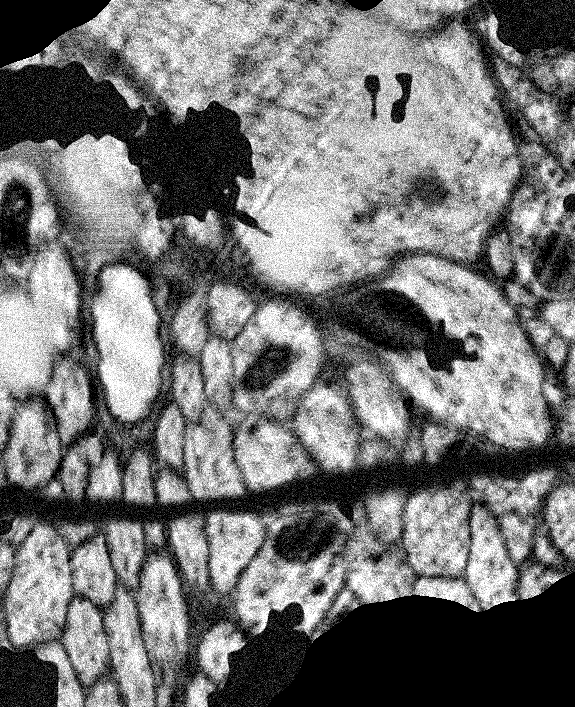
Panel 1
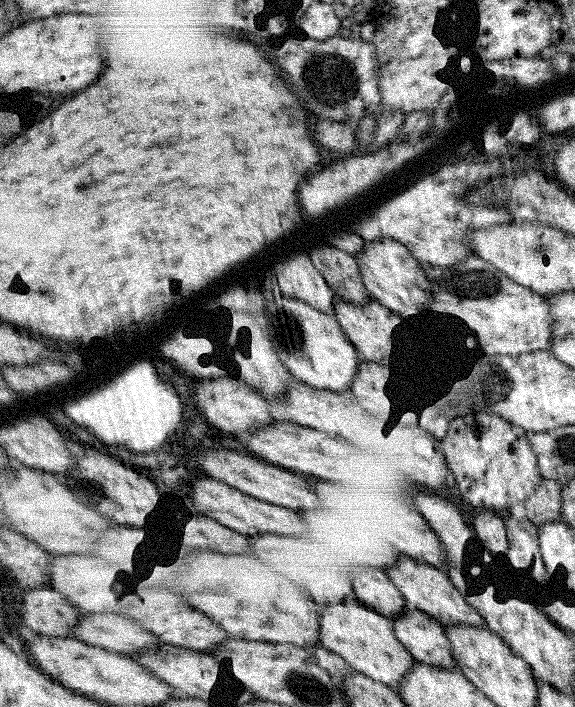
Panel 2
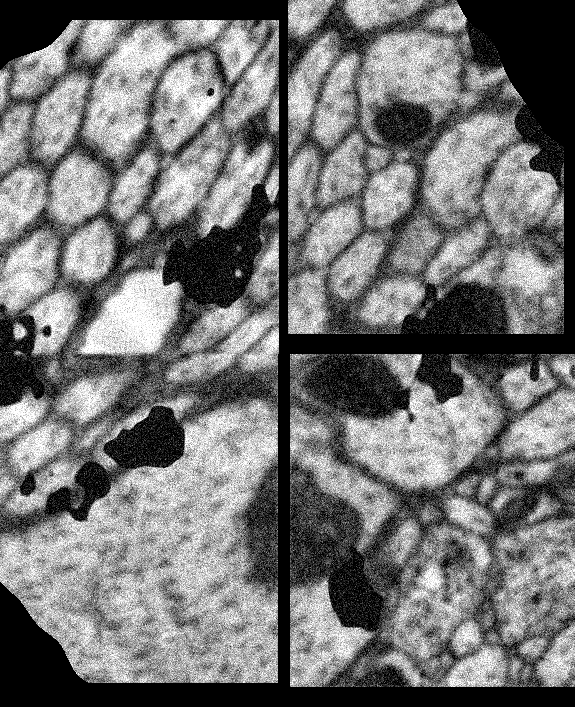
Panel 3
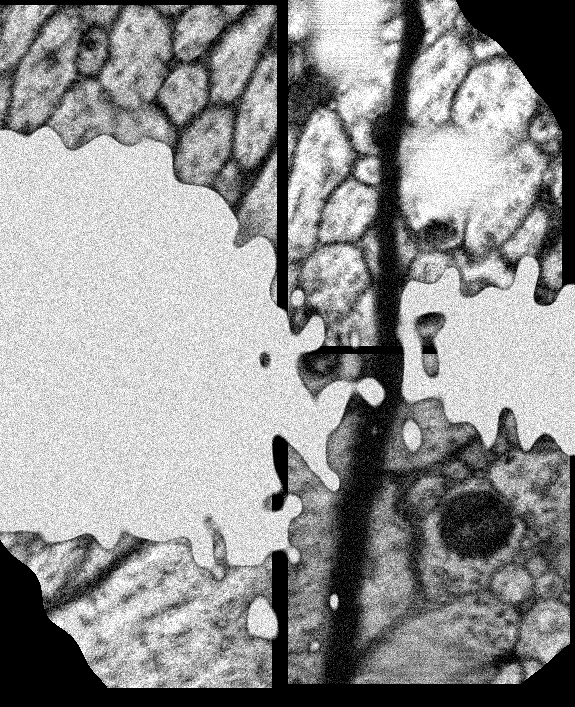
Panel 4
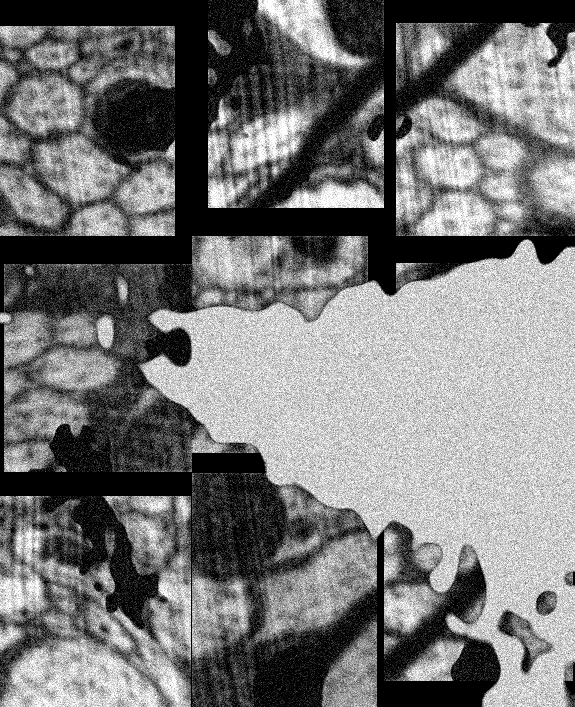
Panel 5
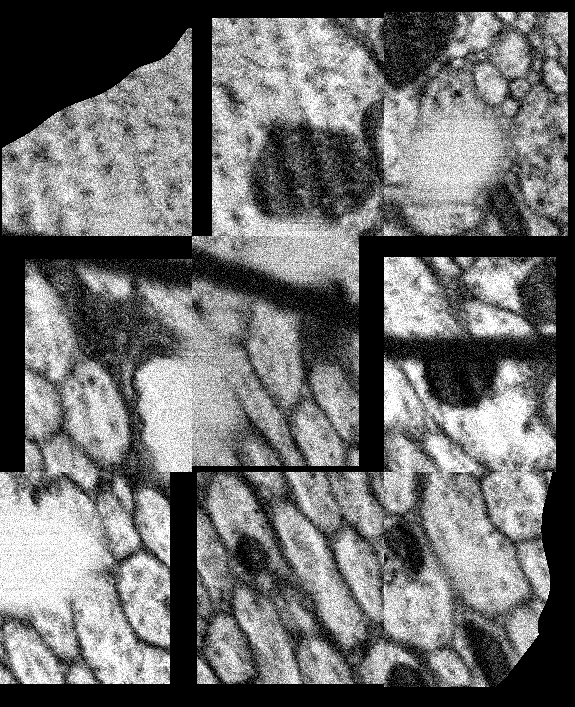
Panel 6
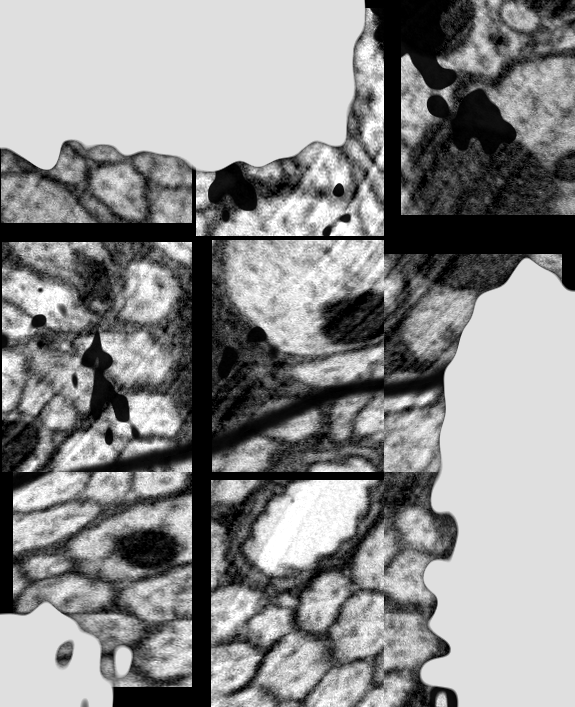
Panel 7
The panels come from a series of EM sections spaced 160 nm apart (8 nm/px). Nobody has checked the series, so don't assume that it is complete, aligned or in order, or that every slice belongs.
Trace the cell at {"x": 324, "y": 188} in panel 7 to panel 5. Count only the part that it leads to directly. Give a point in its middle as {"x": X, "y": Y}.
{"x": 106, "y": 628}

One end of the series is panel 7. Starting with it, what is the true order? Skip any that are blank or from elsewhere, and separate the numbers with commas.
7, 5, 6, 3, 1, 4, 2

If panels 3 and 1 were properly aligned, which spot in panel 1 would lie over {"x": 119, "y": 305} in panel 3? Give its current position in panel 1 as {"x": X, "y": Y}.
{"x": 110, "y": 395}

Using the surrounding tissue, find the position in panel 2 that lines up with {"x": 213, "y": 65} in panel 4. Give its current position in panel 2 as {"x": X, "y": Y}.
{"x": 431, "y": 617}

